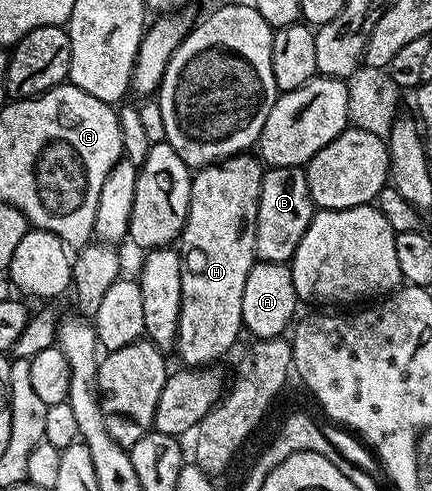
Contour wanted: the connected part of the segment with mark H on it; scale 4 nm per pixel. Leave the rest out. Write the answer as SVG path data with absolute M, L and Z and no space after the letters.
M254 153L234 154L209 166L198 167L191 179L189 212L181 235L181 316L179 335L175 337L175 350L184 367L198 368L218 363L222 354L235 346L243 330L241 296L245 293L245 280L255 265L255 225L261 196L265 166Z

